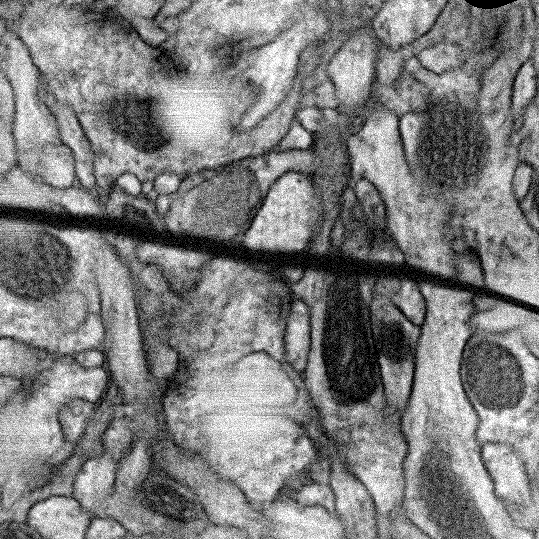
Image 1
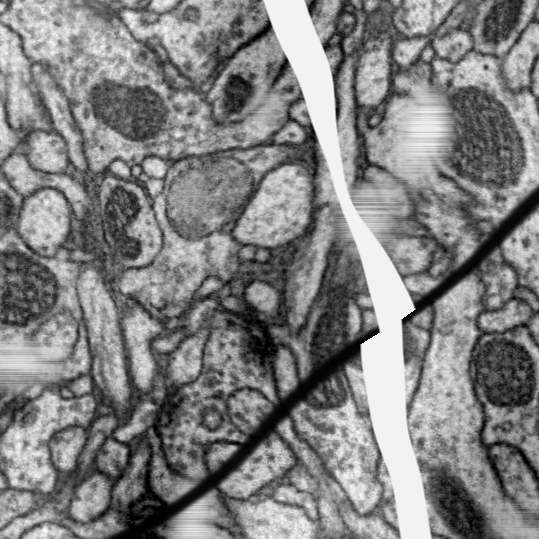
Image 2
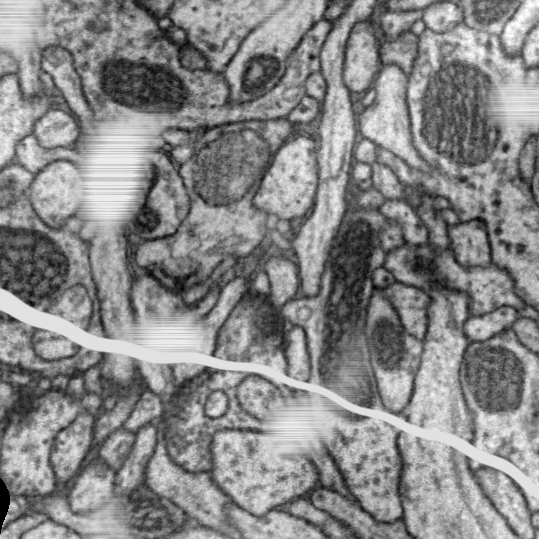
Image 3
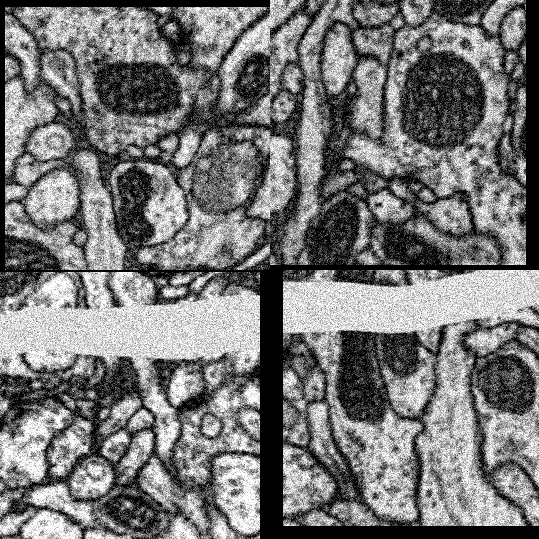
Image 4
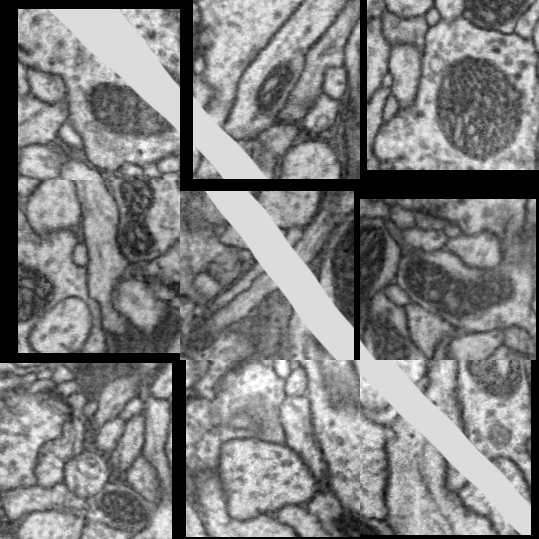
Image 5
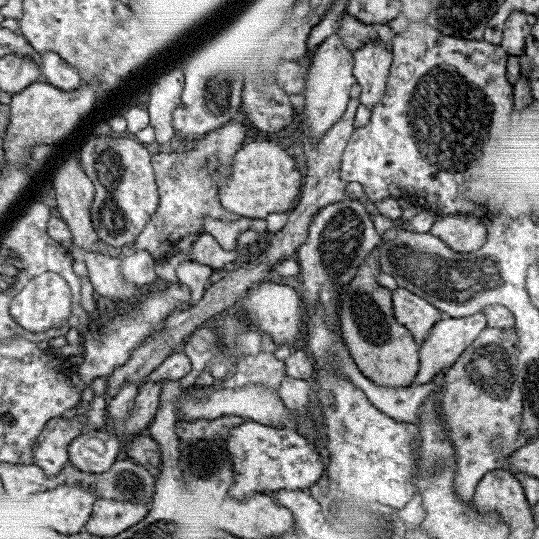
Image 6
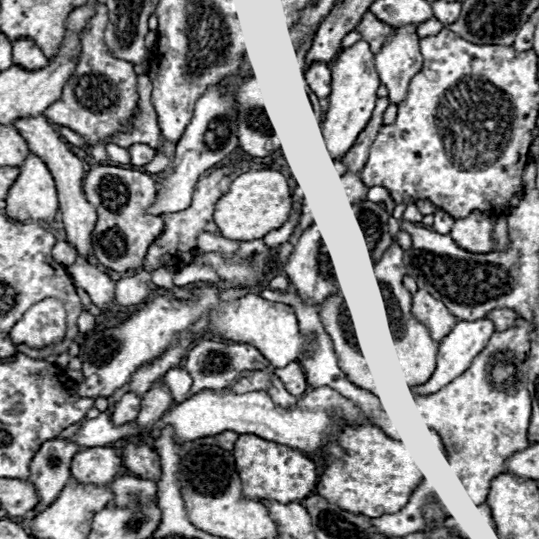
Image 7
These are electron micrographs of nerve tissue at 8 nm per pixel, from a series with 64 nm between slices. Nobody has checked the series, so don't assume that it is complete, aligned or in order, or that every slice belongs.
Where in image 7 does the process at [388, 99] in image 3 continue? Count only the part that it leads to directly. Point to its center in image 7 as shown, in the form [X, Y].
[400, 58]

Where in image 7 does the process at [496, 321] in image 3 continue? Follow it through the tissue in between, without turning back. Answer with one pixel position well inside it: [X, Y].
[468, 339]

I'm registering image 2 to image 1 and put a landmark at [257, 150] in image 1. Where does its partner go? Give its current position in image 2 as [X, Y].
[247, 142]

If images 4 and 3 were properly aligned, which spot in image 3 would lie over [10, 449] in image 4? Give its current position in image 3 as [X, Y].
[13, 454]

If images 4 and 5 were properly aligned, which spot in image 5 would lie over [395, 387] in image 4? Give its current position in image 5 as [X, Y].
[360, 385]

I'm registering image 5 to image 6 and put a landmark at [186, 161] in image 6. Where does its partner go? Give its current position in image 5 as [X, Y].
[189, 203]

